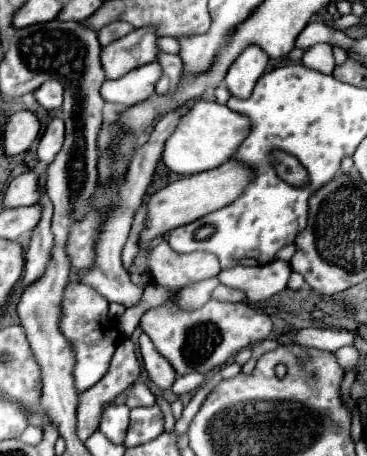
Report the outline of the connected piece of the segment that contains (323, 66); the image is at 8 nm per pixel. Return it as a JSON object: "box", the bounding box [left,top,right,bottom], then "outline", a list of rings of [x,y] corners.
{"box":[301,44,335,74],"outline":[[[315,44],[307,48],[301,58],[301,64],[311,70],[319,70],[323,74],[331,74],[335,68],[335,60],[333,60],[329,44]]]}

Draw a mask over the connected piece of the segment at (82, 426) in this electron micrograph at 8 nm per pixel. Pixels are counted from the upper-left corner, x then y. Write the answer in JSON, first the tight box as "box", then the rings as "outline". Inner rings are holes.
{"box":[77,338,141,440],"outline":[[[129,338],[121,340],[115,350],[115,356],[107,374],[99,384],[79,394],[79,412],[77,412],[77,436],[79,440],[87,440],[98,430],[101,422],[102,407],[112,401],[115,396],[129,387],[129,382],[135,382],[141,374],[135,346]]]}

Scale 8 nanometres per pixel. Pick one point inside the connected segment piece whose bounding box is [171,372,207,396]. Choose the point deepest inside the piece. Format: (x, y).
(185, 384)

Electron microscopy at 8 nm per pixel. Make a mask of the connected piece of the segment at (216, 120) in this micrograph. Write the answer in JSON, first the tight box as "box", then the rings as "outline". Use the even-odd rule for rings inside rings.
{"box":[163,100,251,174],"outline":[[[197,100],[191,106],[191,110],[181,118],[173,136],[165,142],[163,162],[171,172],[177,174],[197,174],[197,172],[213,170],[219,164],[227,162],[237,152],[241,142],[247,138],[249,130],[251,130],[251,122],[247,116],[233,112],[217,102]]]}

